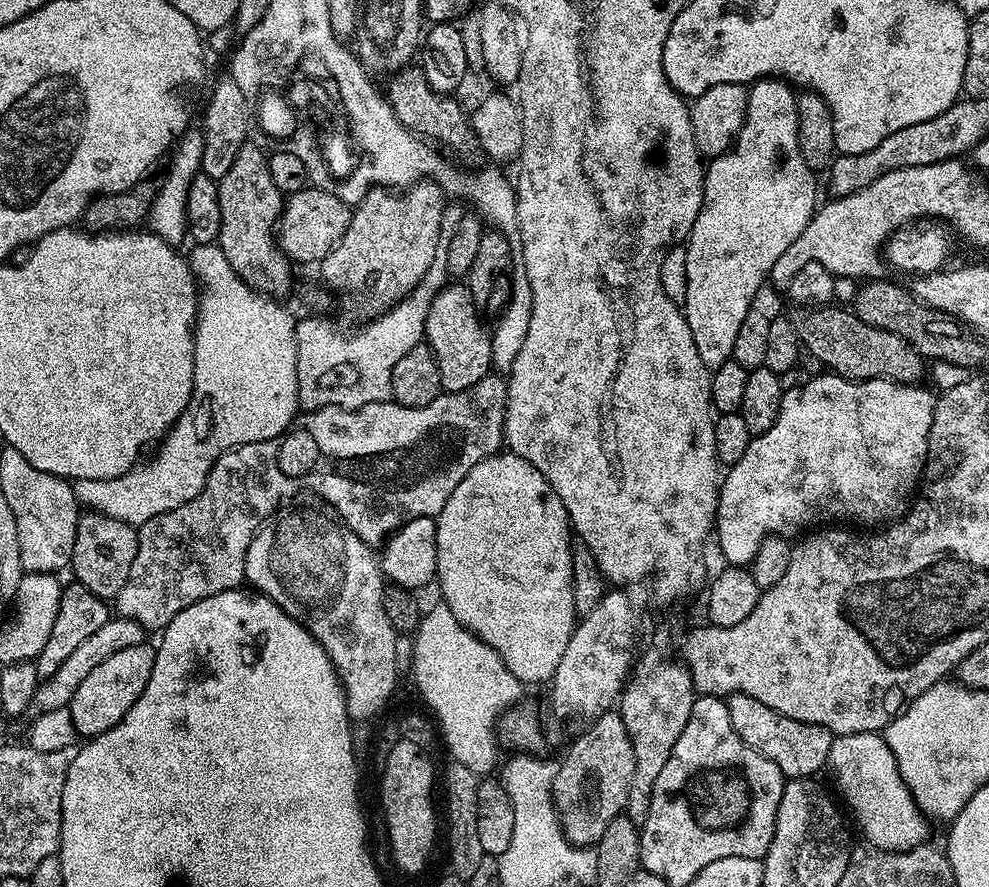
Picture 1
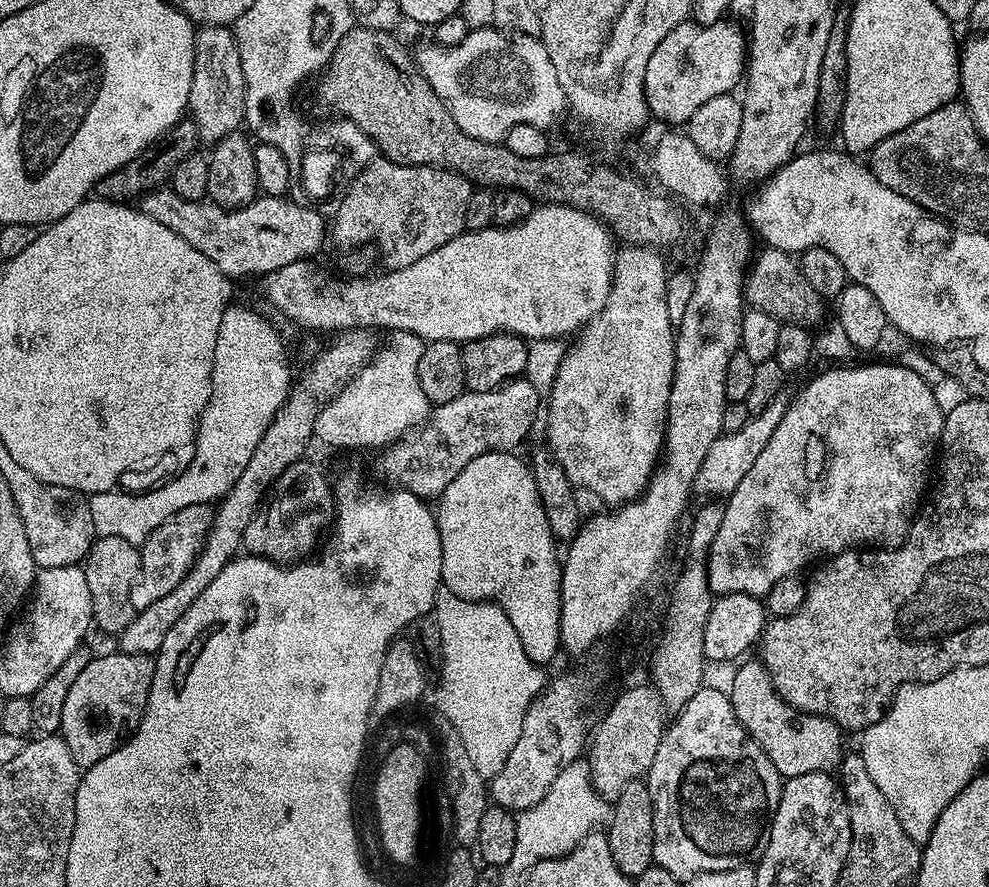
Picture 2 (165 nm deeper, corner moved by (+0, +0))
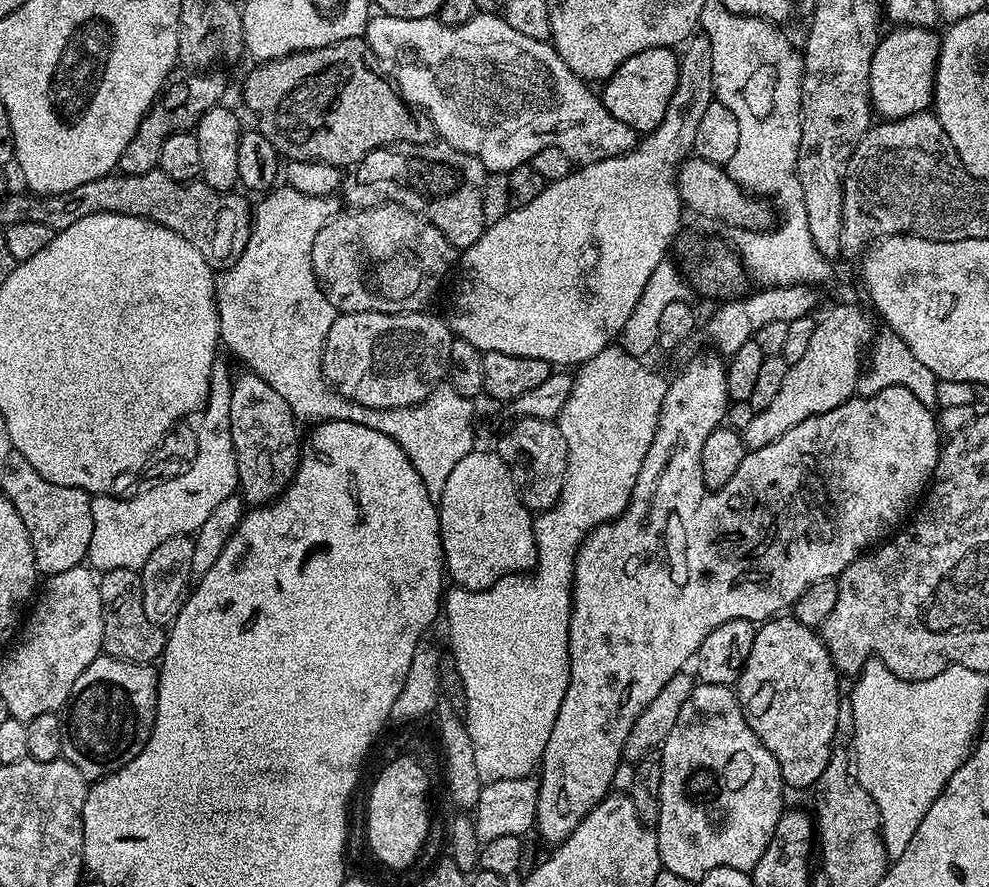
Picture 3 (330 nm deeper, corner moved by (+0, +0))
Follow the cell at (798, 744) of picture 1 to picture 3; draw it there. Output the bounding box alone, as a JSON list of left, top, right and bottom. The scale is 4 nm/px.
[734,614,842,789]

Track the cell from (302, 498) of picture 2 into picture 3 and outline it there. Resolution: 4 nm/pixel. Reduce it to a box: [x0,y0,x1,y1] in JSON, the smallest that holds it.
[228,371,302,505]

